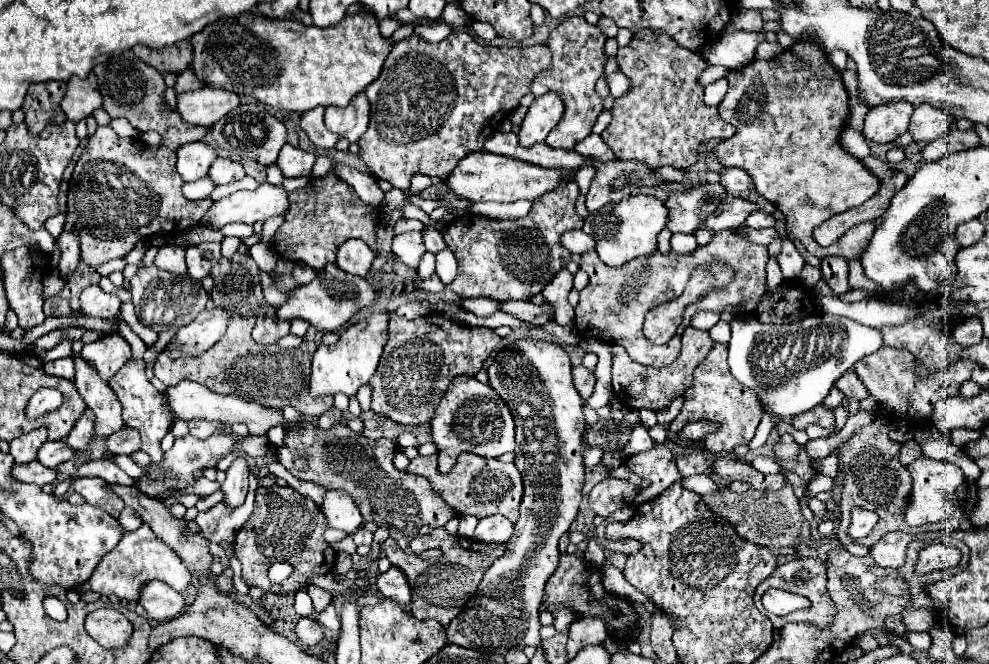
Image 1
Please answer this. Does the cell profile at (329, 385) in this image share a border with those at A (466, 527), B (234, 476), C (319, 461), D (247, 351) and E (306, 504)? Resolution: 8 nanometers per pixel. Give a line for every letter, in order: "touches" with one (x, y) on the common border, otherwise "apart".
A: apart
B: apart
C: apart
D: touches (309, 379)
E: apart

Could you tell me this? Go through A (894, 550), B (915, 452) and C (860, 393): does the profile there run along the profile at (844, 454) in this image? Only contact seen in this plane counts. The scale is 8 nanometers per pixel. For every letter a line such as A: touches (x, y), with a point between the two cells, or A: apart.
A: touches (882, 537)
B: touches (899, 457)
C: apart

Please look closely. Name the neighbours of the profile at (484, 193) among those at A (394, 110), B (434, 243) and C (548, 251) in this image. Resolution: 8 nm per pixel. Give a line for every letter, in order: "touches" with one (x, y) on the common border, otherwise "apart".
A: touches (460, 160)
B: apart
C: touches (552, 190)

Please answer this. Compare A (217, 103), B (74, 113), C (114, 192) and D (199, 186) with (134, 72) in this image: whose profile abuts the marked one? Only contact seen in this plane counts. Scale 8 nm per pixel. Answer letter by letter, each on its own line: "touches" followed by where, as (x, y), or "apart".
A: touches (189, 124)
B: touches (98, 87)
C: touches (170, 147)
D: apart

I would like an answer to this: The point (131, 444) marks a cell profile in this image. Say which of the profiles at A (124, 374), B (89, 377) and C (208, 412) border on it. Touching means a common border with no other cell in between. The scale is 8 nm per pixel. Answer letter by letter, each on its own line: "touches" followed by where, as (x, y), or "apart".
A: touches (137, 432)
B: touches (114, 432)
C: apart

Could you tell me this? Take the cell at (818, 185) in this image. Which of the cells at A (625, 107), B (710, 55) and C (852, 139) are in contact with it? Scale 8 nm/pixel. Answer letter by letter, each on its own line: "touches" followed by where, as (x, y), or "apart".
A: touches (728, 123)
B: touches (742, 66)
C: touches (847, 150)

